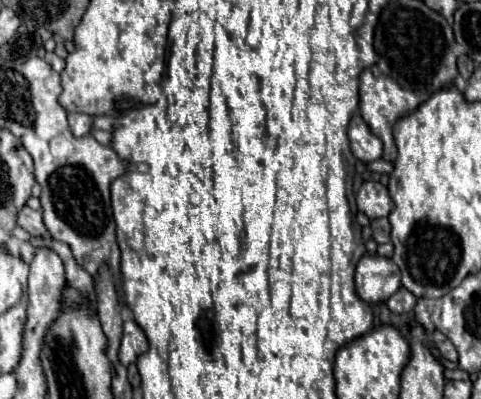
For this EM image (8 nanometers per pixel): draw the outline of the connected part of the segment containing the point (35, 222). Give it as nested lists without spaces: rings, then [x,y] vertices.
[[[25,205],[25,209],[19,213],[17,225],[23,227],[25,231],[29,231],[29,233],[37,233],[37,235],[41,235],[41,237],[47,237],[47,233],[49,233],[47,227],[45,227],[45,223],[43,223],[43,219],[41,219],[41,213],[39,213],[39,211],[33,211],[33,209],[27,207],[27,205]]]

